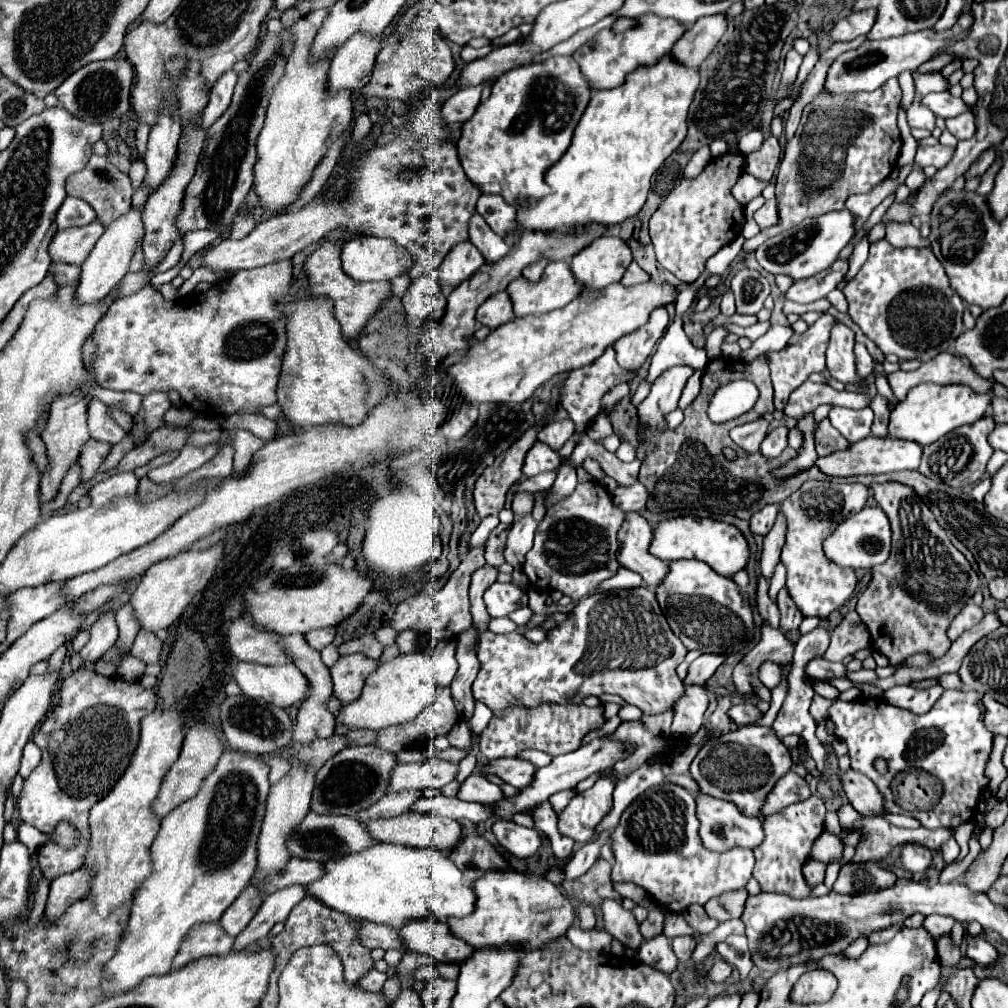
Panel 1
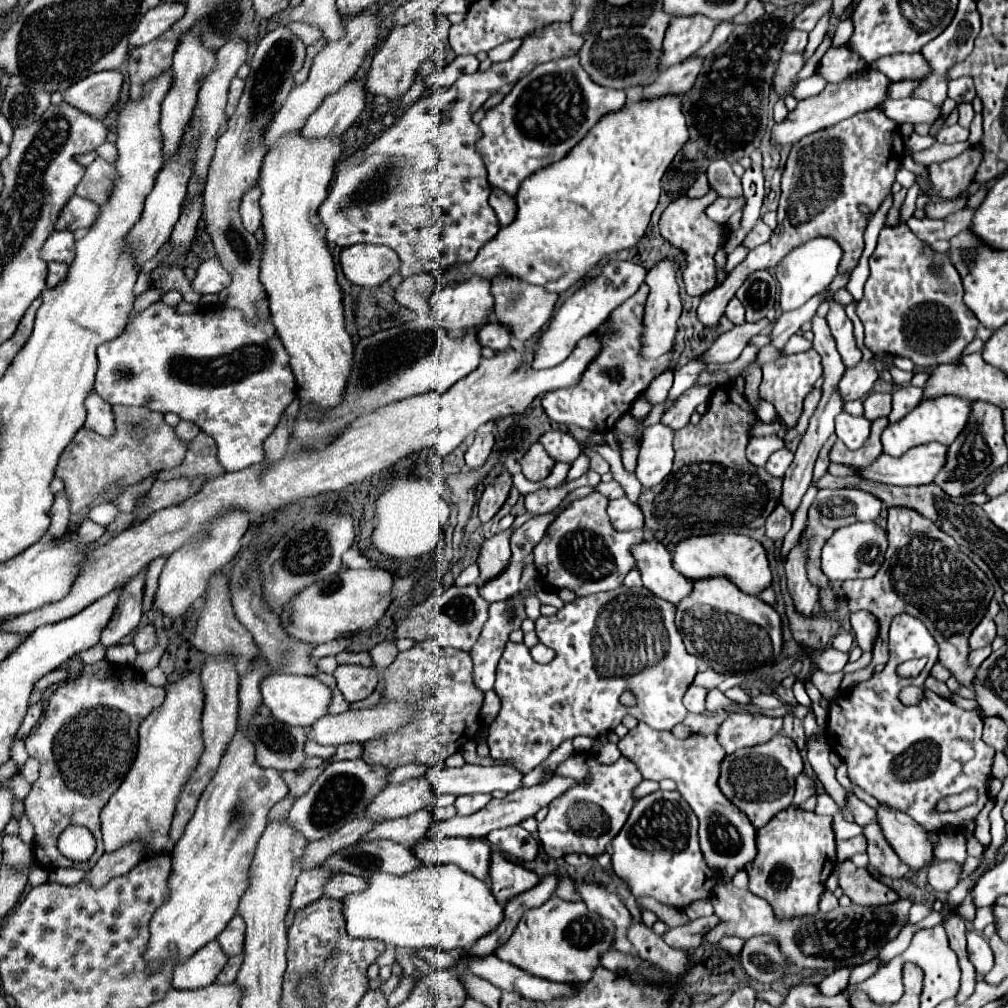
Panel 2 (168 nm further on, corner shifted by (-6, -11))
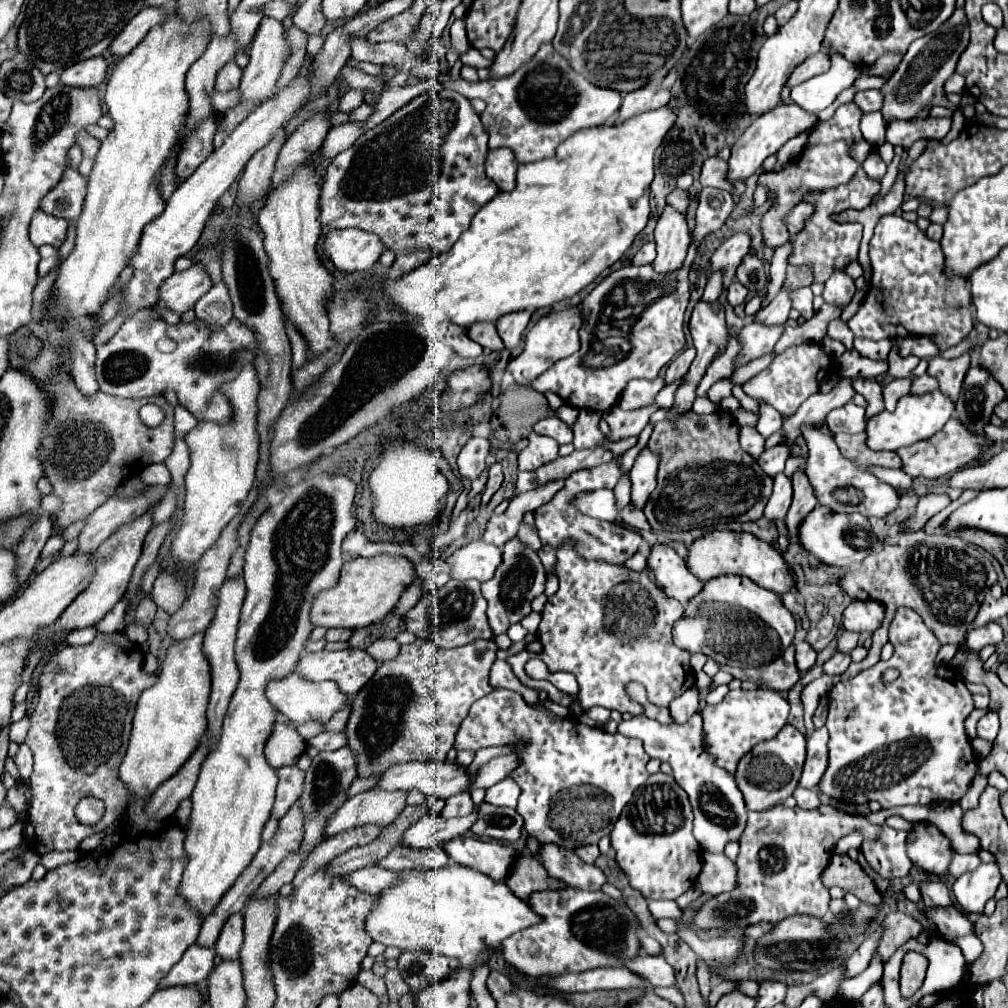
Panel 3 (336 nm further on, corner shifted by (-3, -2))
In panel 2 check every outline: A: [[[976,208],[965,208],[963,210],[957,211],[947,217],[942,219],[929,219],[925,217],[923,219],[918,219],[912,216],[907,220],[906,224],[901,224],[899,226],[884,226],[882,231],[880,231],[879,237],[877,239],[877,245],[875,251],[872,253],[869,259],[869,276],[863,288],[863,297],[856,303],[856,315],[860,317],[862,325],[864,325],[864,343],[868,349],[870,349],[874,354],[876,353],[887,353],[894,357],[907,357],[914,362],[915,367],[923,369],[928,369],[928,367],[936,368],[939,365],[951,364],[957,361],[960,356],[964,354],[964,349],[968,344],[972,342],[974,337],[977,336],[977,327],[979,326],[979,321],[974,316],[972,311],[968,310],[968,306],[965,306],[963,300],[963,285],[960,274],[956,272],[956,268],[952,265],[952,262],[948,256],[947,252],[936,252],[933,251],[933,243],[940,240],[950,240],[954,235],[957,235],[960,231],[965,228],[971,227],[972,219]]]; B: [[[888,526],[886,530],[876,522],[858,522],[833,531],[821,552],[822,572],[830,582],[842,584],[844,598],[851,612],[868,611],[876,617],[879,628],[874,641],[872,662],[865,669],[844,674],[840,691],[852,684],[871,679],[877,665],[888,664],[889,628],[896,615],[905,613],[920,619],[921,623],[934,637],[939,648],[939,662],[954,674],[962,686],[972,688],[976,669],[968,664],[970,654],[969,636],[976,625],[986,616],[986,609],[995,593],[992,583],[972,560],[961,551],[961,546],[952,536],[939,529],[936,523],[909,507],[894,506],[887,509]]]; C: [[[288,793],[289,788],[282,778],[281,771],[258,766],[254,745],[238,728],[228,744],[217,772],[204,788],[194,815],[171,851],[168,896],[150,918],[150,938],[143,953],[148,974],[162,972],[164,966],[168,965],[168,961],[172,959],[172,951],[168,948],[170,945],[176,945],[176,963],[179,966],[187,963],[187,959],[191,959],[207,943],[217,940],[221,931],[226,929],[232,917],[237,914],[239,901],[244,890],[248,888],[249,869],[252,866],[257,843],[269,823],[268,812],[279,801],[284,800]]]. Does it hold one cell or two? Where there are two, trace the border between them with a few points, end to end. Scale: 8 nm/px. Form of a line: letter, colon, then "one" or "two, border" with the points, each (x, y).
A: two, border (907, 224), (923, 242), (931, 247)
B: two, border (885, 530), (888, 546), (879, 569), (869, 577), (846, 579), (842, 582)
C: one

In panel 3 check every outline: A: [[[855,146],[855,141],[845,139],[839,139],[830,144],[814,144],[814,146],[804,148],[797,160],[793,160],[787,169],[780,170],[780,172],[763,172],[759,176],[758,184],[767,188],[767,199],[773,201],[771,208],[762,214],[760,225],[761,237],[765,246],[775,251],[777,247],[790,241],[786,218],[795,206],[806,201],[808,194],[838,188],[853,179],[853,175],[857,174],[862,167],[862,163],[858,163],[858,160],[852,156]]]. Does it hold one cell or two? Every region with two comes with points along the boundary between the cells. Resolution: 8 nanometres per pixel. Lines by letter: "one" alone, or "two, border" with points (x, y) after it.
A: one

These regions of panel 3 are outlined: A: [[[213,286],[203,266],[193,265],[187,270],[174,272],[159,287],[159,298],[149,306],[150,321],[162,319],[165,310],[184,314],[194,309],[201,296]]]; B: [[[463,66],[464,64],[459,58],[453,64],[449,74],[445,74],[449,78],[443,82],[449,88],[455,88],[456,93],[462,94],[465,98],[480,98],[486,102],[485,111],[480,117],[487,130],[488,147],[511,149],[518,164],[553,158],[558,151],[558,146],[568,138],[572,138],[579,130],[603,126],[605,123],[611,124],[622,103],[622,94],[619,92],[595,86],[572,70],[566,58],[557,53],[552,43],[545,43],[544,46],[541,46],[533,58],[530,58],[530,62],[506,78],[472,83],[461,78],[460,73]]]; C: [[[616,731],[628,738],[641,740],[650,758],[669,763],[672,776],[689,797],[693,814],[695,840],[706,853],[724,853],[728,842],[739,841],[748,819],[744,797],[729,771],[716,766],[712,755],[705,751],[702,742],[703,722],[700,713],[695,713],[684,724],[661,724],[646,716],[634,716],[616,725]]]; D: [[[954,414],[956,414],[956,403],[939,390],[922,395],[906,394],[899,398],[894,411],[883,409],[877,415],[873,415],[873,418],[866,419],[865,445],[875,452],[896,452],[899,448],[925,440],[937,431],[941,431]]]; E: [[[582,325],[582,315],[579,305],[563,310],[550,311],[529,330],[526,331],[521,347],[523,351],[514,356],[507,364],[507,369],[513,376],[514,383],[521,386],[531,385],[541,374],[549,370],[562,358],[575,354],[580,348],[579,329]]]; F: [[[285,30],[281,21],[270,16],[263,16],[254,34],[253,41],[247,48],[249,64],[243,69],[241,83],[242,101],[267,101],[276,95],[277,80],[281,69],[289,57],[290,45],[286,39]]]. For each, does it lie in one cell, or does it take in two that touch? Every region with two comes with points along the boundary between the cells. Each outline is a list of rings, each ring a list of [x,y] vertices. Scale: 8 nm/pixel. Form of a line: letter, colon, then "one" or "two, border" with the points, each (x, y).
A: one
B: one
C: one
D: one
E: one
F: one

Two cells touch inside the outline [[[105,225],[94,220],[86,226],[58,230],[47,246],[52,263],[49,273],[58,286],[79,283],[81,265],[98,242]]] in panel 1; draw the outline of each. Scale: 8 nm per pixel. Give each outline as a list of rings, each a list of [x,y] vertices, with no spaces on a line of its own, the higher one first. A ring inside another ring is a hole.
[[[97,219],[86,226],[58,230],[47,246],[50,259],[81,267],[104,230],[105,225]]]
[[[53,262],[49,267],[49,273],[58,286],[79,283],[81,267],[65,262]]]

